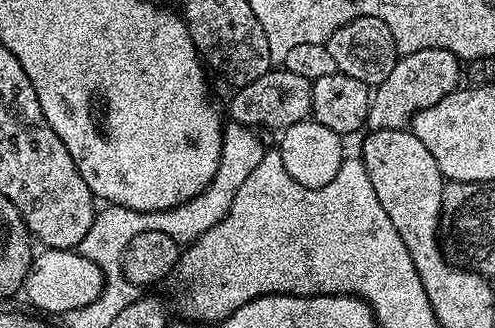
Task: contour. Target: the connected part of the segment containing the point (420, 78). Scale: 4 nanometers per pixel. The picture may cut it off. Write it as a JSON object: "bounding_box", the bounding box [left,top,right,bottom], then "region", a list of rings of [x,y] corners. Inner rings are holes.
{"bounding_box":[368,48,461,131],"region":[[[422,48],[422,52],[410,52],[397,57],[394,68],[382,84],[371,91],[372,102],[368,106],[369,131],[403,130],[418,112],[438,104],[447,94],[457,89],[461,59],[442,48]]]}

